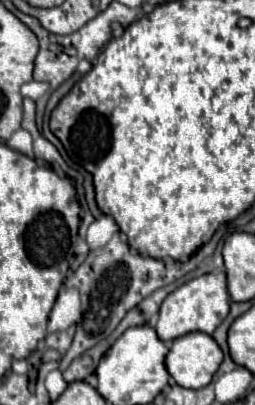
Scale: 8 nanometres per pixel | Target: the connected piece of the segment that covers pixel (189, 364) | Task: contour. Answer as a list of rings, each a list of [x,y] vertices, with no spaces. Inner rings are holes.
[[[186,334],[176,338],[166,356],[170,376],[182,388],[204,388],[212,382],[224,354],[210,334]]]

